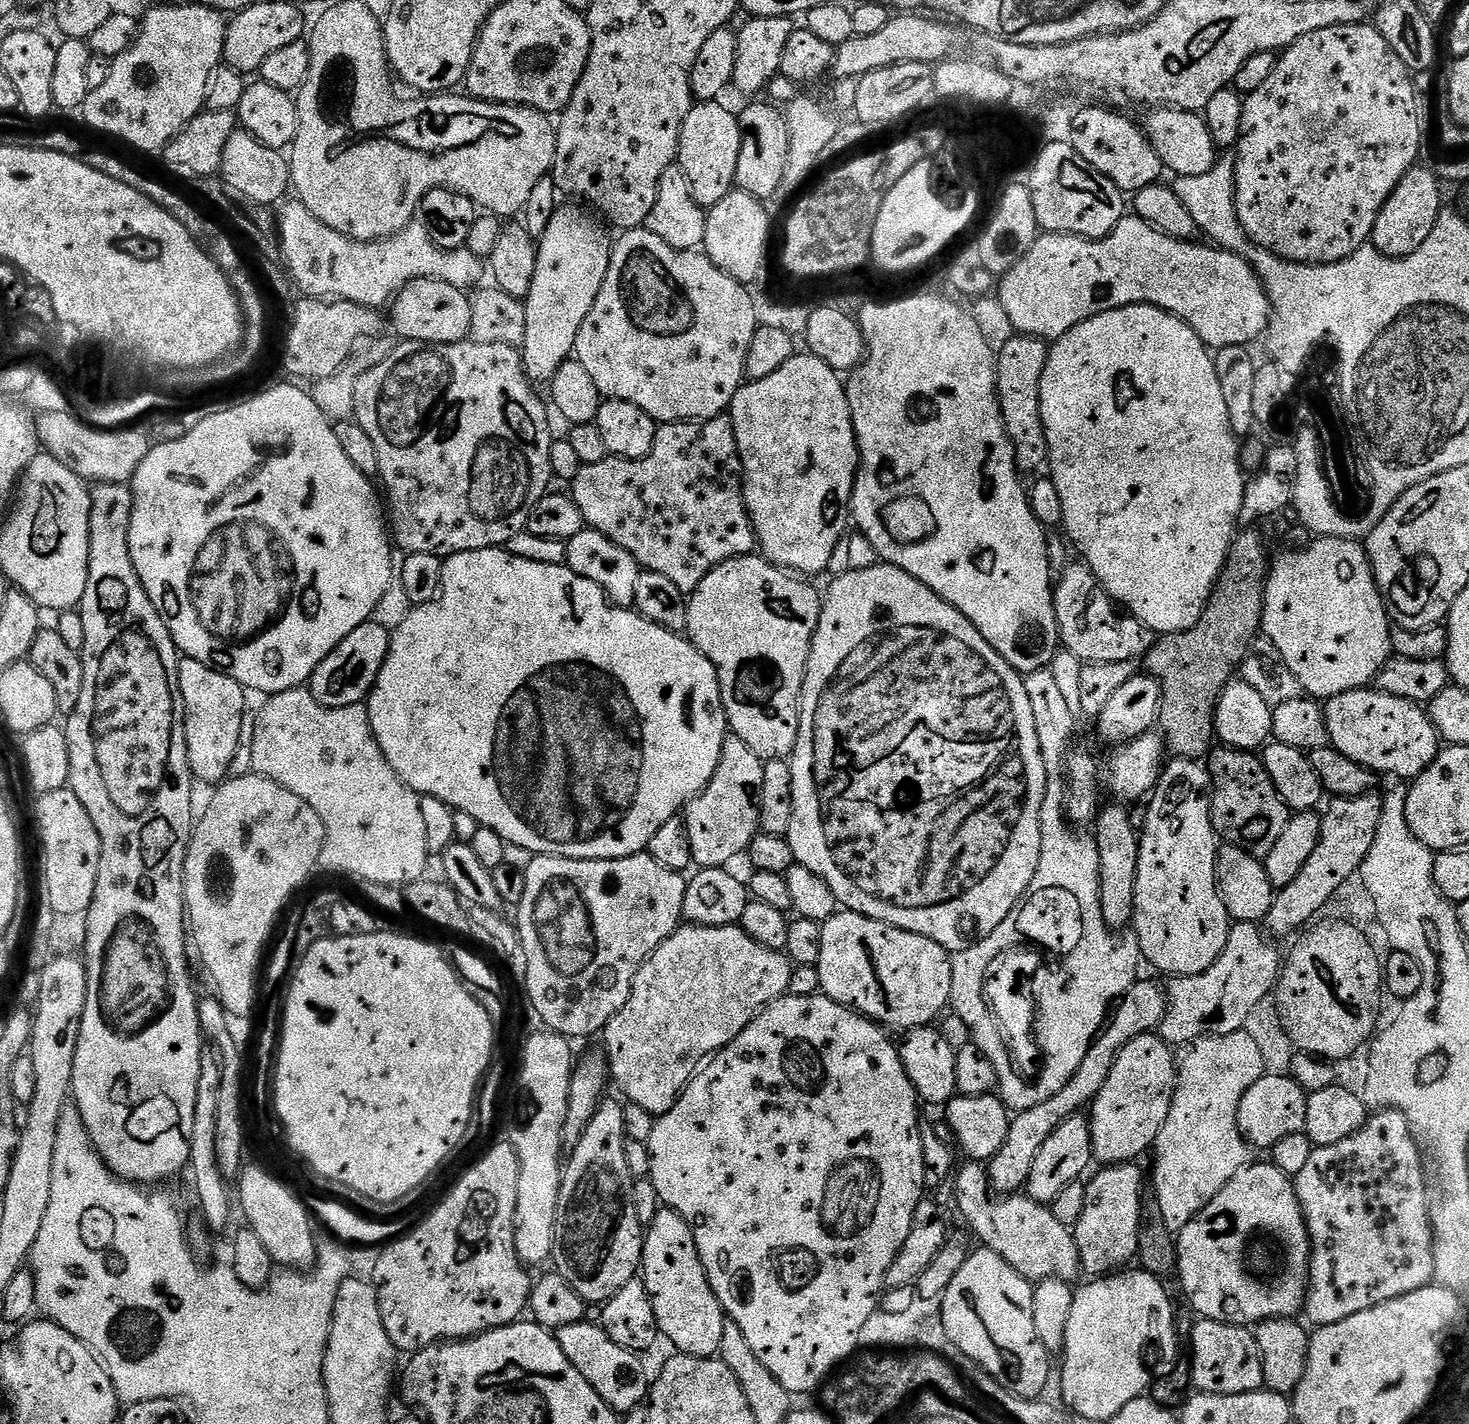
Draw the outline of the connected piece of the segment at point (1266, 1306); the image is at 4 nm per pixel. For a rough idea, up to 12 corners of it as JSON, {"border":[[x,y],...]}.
{"border":[[1249,1163],[1176,1236],[1176,1272],[1208,1313],[1208,1222],[1238,1222],[1264,1286],[1250,1318],[1304,1311],[1312,1244],[1293,1177]]}

